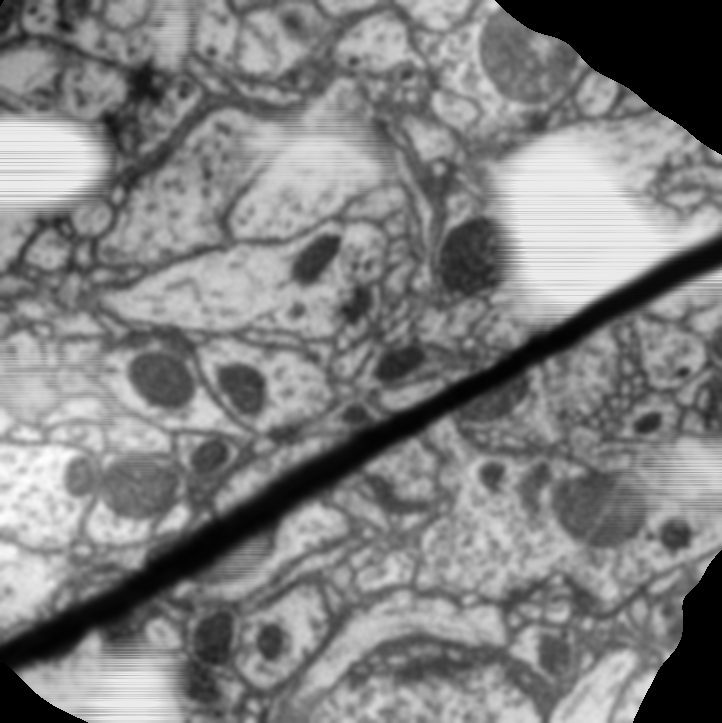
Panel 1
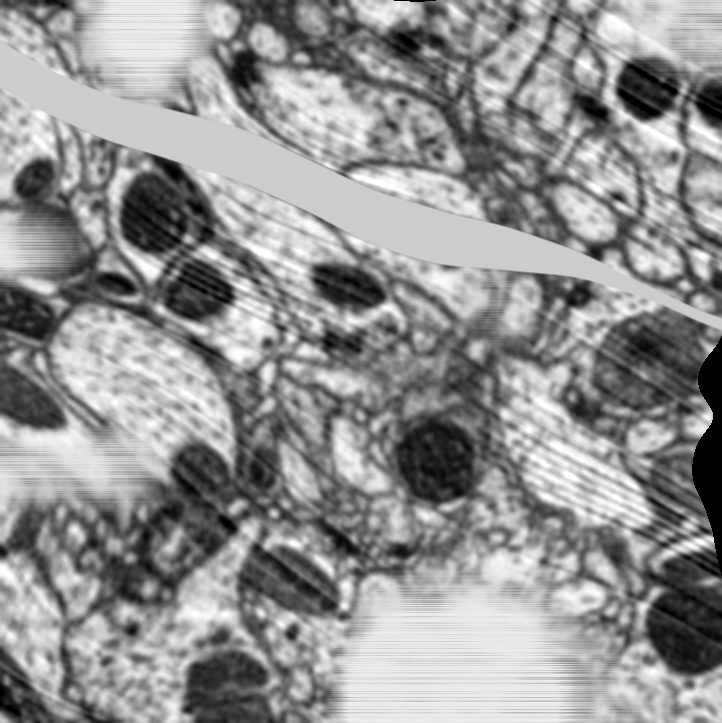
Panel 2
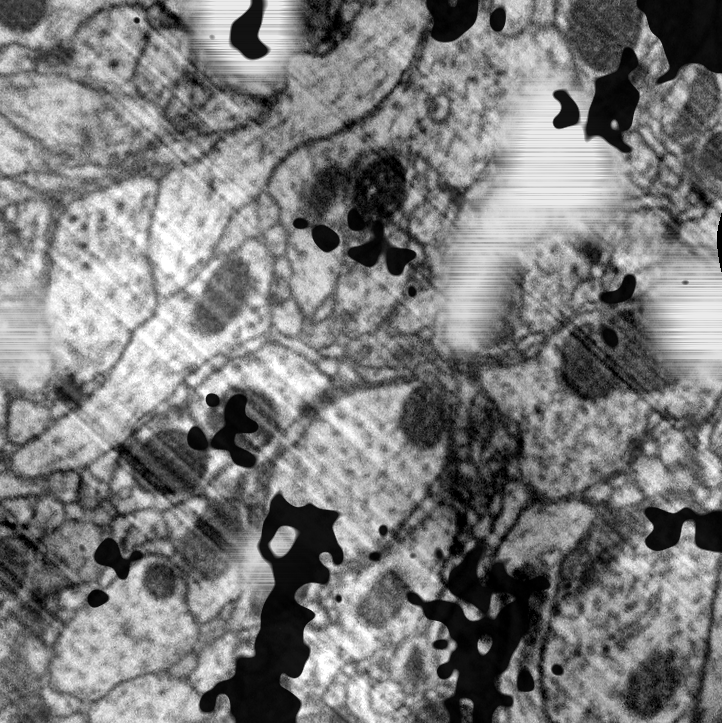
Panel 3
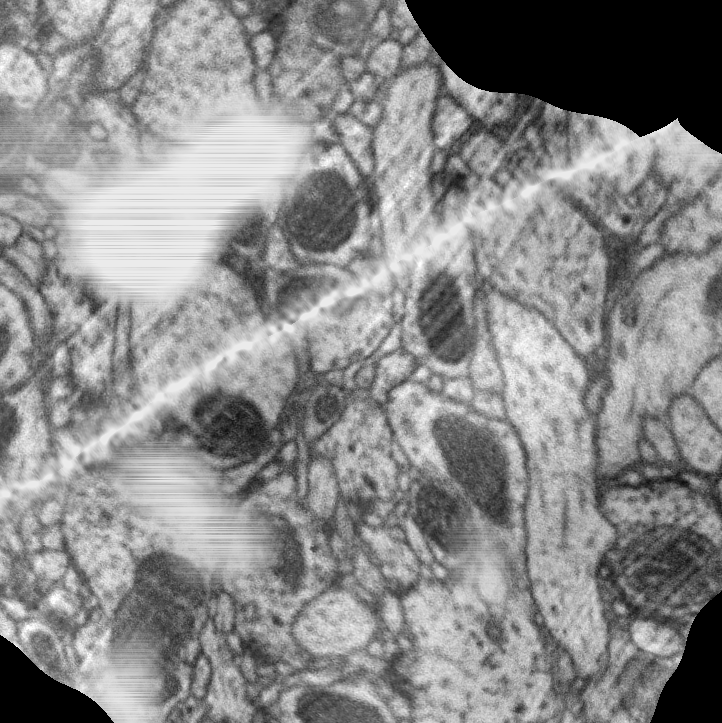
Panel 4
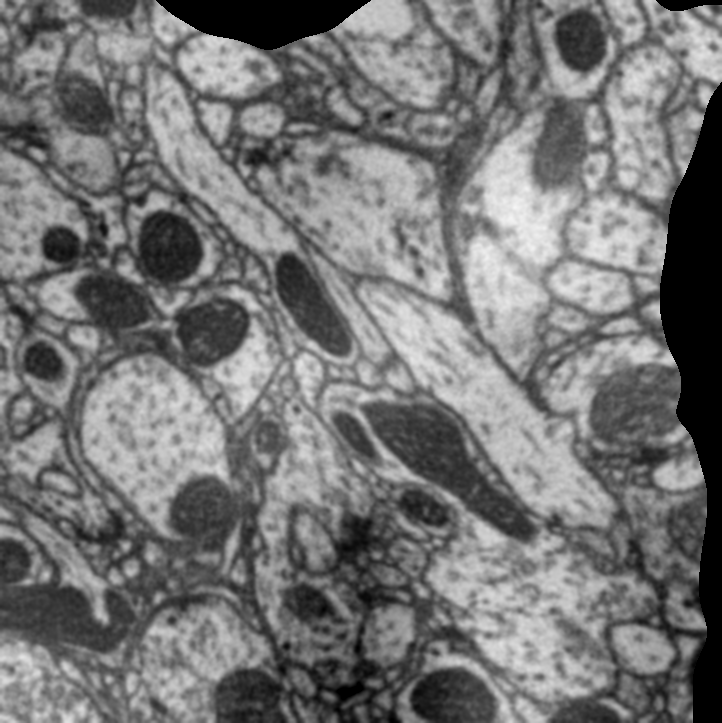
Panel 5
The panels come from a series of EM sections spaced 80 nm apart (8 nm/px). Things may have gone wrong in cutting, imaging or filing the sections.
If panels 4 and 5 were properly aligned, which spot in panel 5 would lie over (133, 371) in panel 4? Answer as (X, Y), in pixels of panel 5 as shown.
(126, 499)

